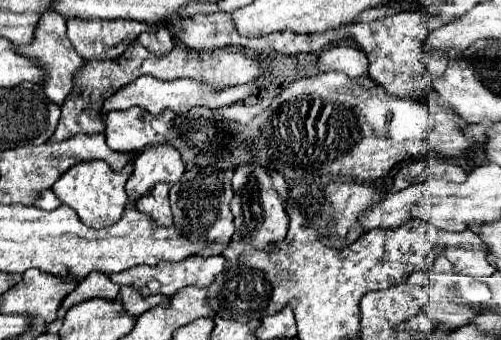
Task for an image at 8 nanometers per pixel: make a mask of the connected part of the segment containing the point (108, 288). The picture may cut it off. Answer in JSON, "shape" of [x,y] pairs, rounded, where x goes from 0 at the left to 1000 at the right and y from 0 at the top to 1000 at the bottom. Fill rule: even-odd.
{"shape":[[[196,797],[180,803],[172,821],[164,821],[156,832],[156,844],[140,868],[132,868],[132,879],[124,885],[124,903],[120,903],[120,926],[132,921],[140,903],[148,903],[164,885],[188,879],[188,874],[200,874],[200,879],[212,879],[212,885],[236,879],[236,838],[224,832],[216,809],[204,809]]]}

